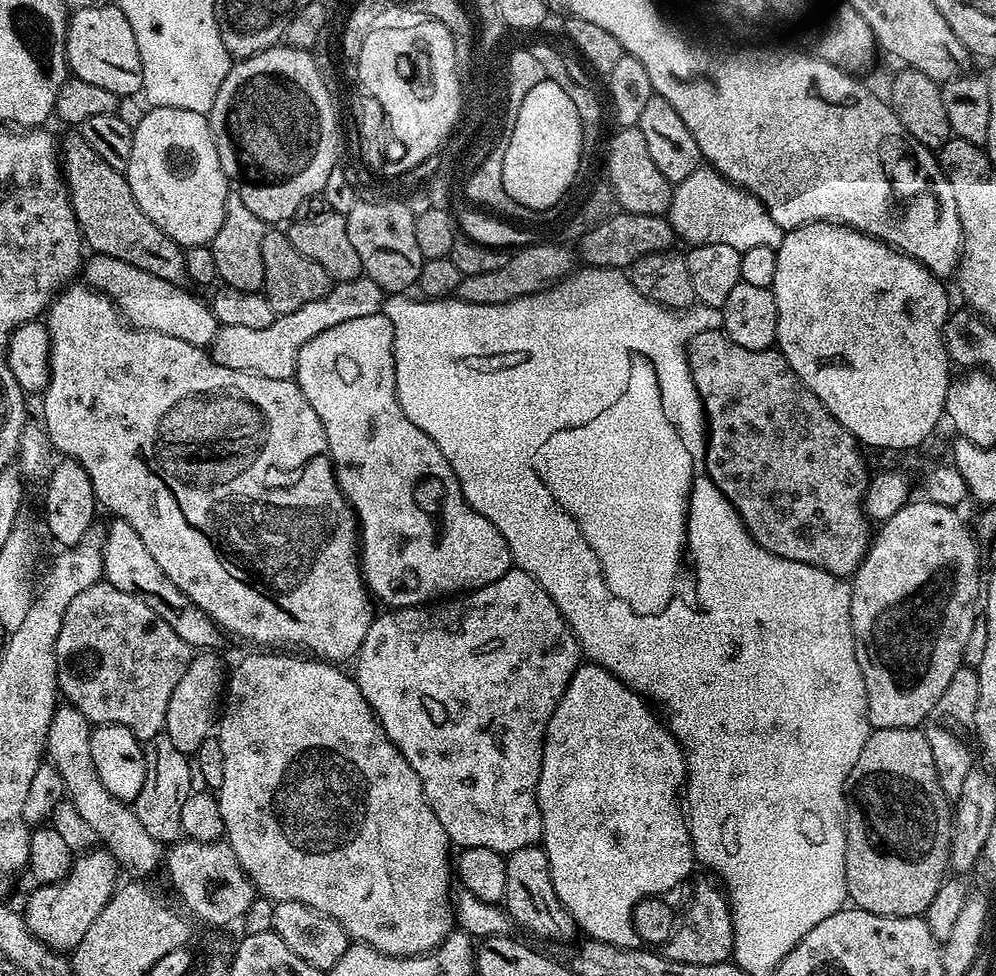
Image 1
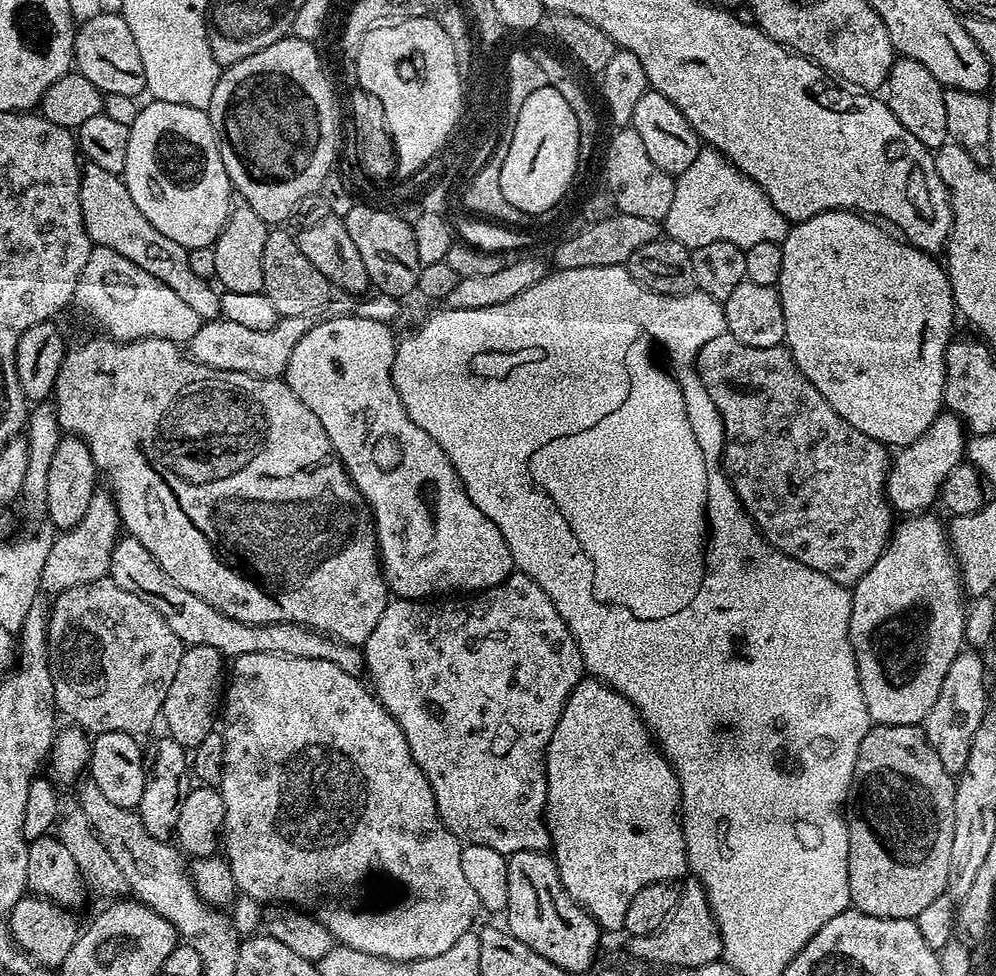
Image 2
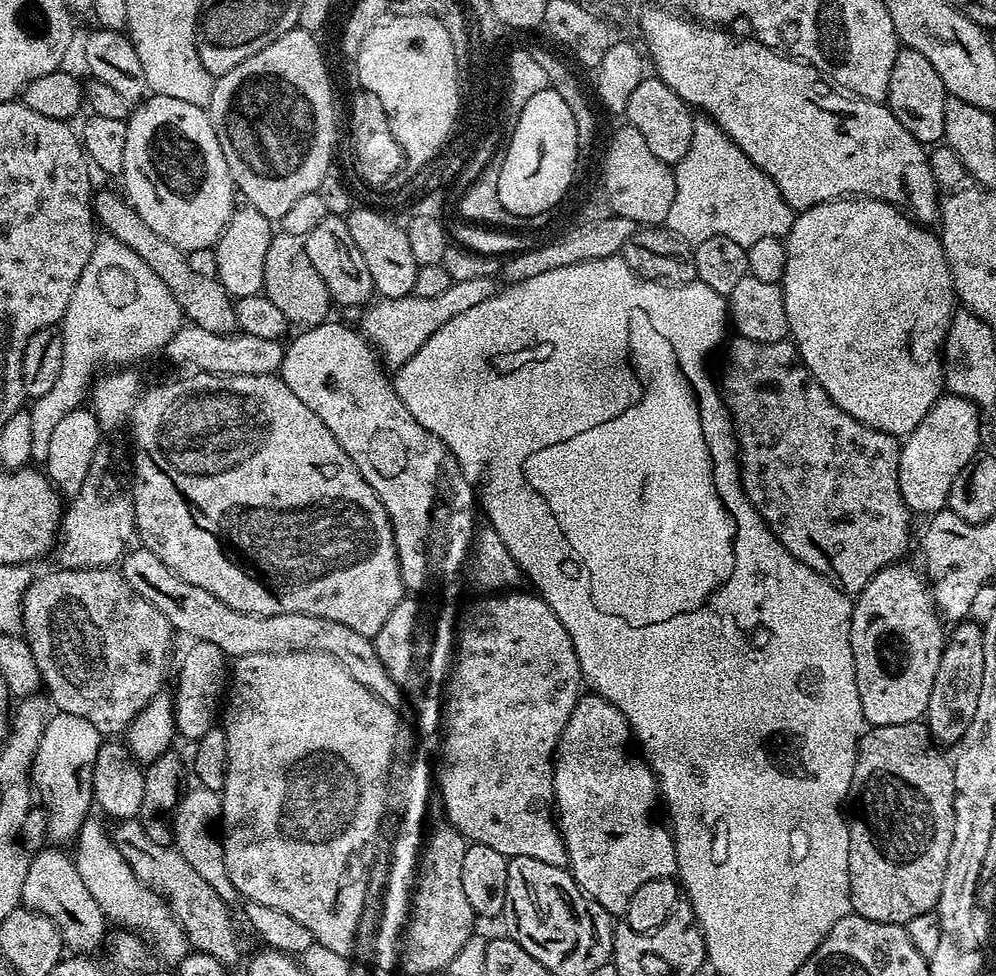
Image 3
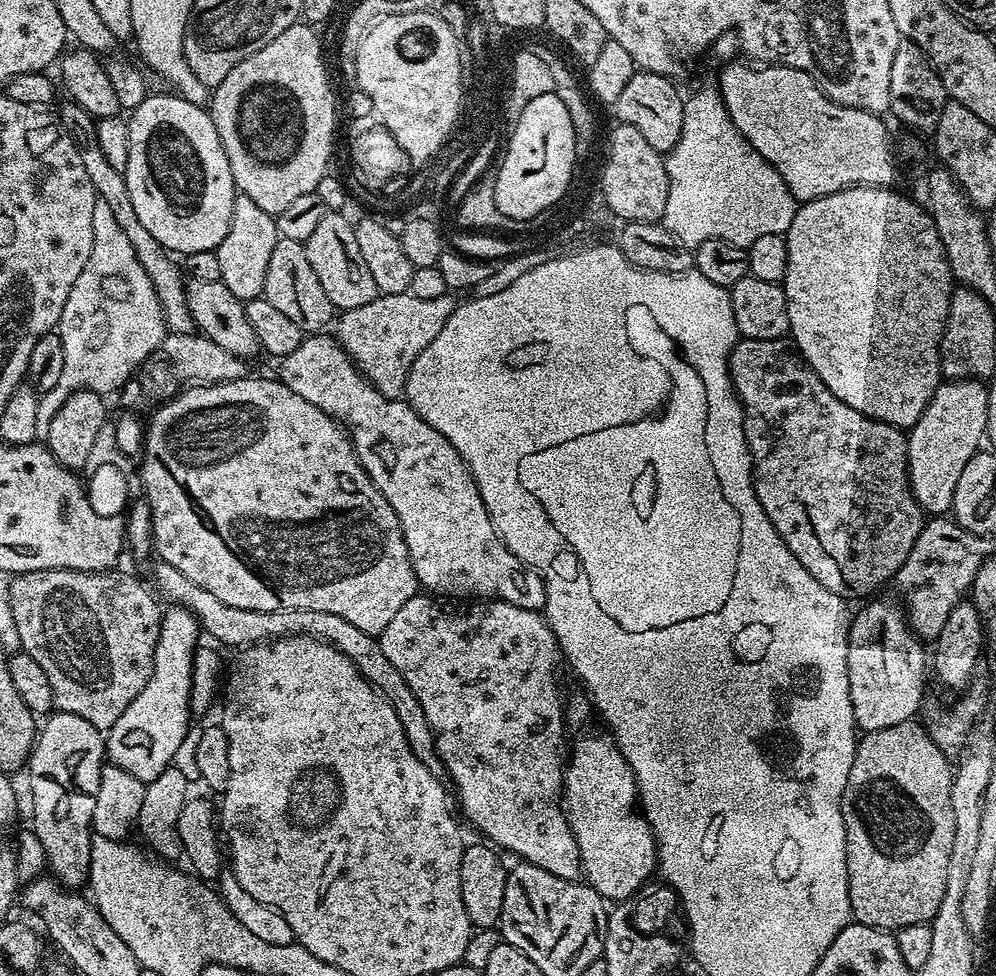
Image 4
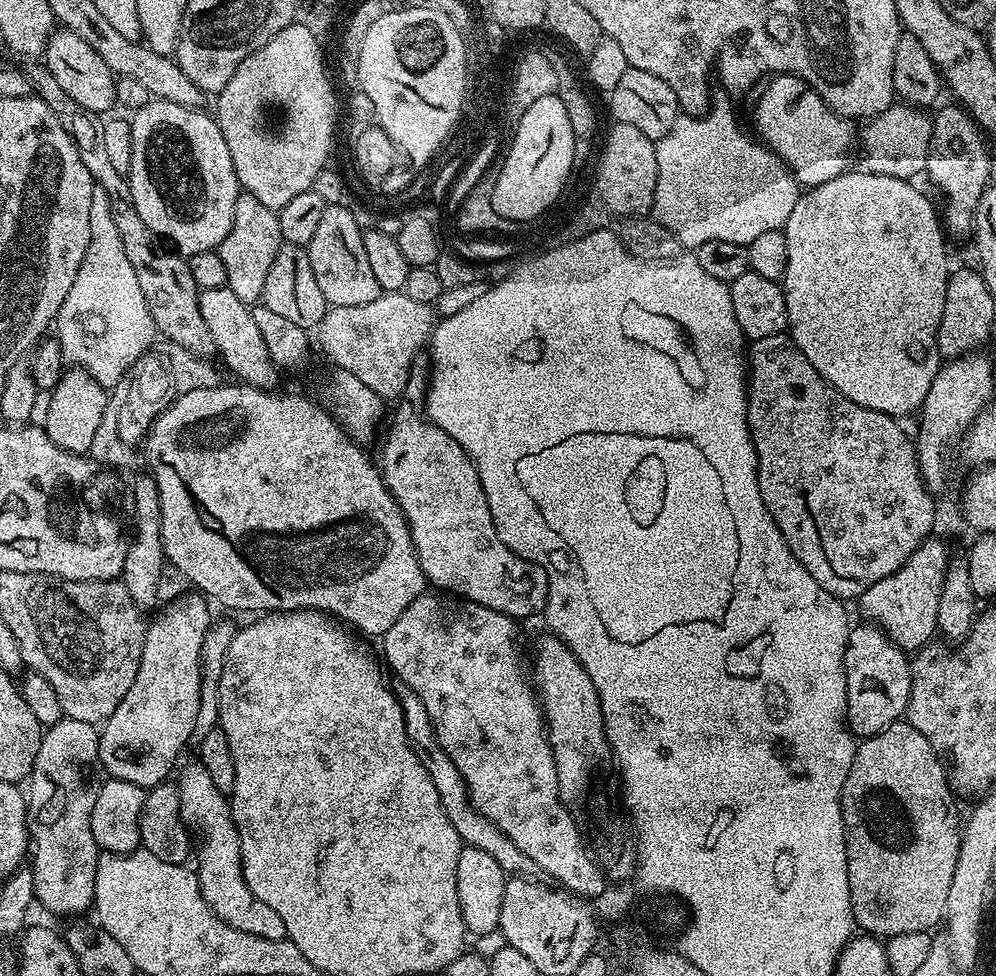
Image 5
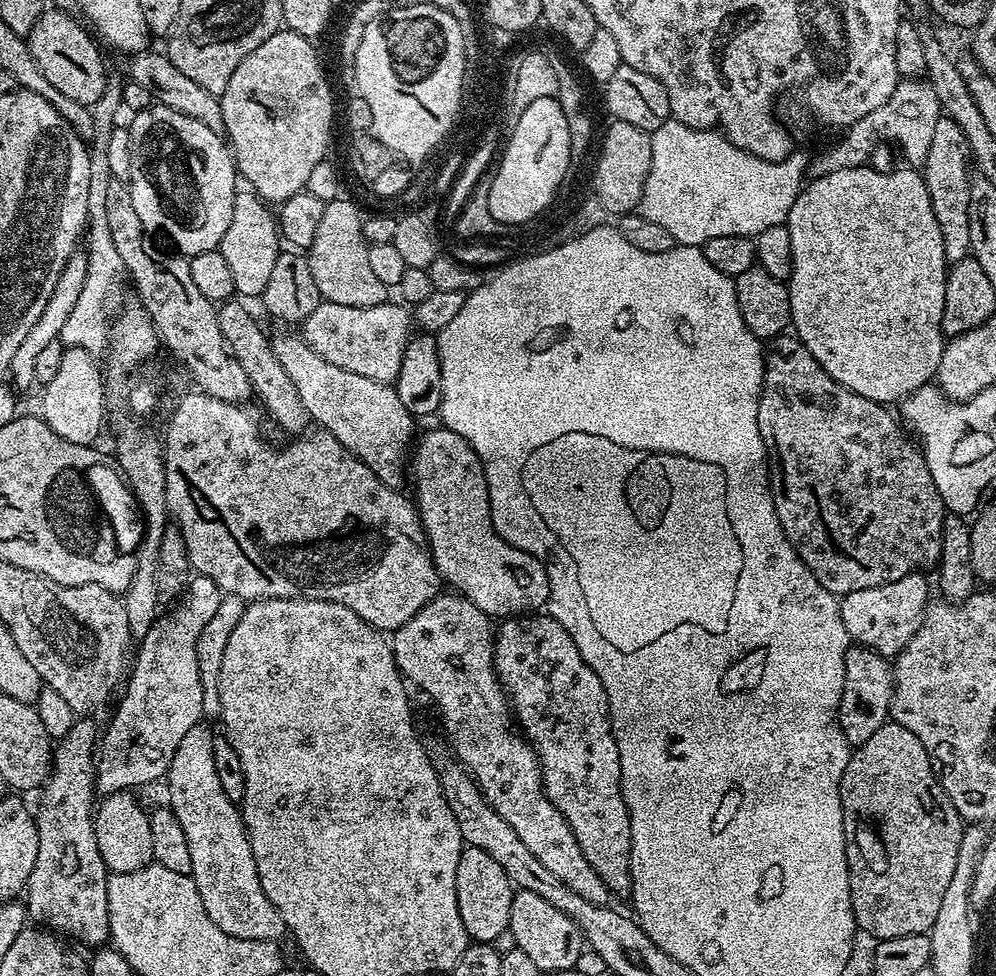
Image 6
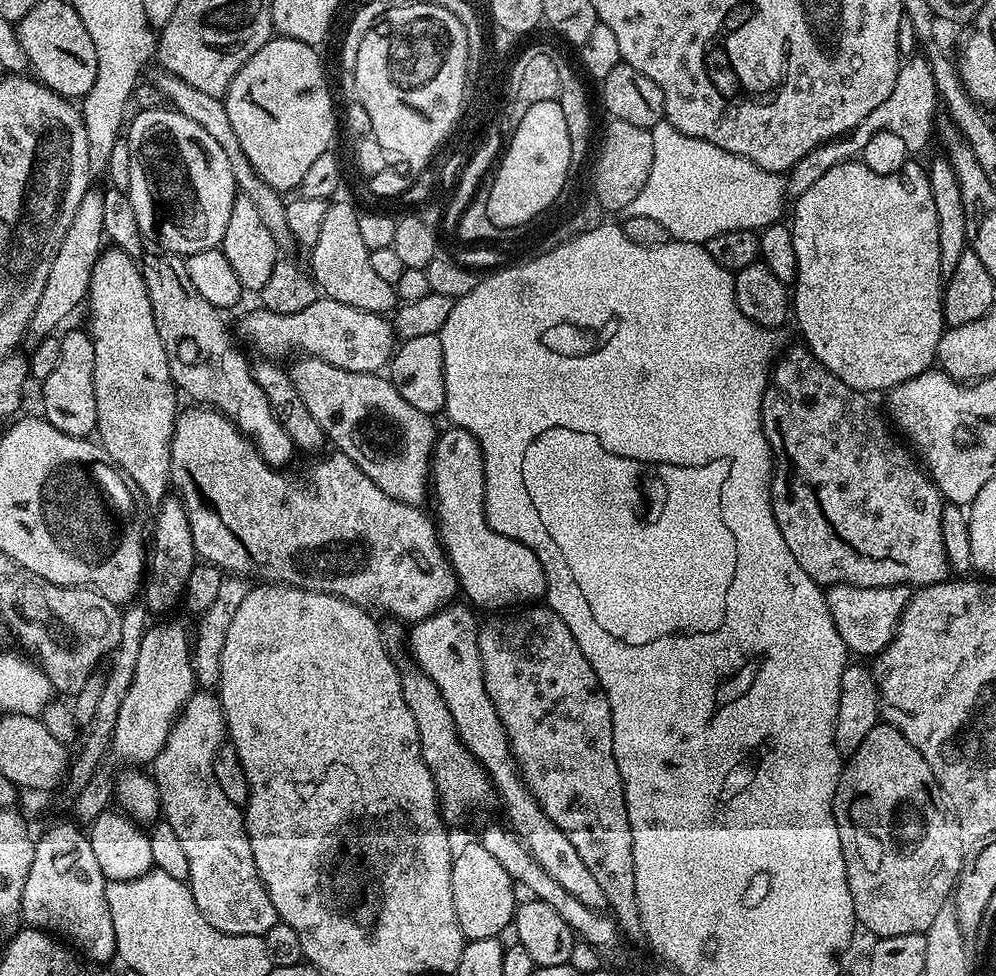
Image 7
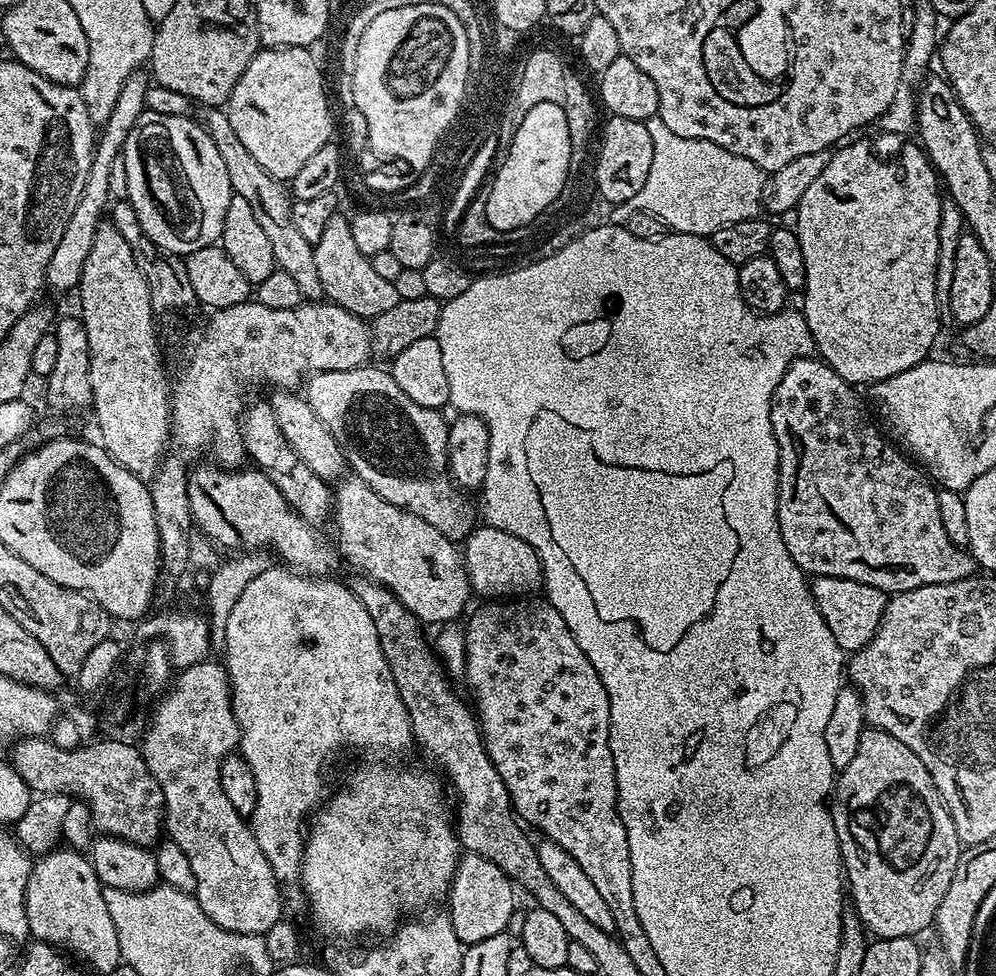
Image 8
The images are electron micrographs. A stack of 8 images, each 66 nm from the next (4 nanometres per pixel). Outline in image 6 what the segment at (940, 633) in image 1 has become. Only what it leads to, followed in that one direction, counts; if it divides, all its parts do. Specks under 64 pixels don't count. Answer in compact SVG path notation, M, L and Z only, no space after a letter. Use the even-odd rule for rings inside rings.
M849 647L840 703L840 729L849 746L859 746L889 719L892 711L892 664L869 648Z

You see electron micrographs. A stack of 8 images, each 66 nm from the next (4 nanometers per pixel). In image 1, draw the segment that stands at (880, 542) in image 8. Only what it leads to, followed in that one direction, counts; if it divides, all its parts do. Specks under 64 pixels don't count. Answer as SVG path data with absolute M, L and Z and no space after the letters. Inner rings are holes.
M723 330L715 332L700 332L688 346L688 365L690 374L694 378L694 386L700 395L700 401L704 407L706 417L706 447L708 453L704 459L708 463L708 477L722 490L725 498L738 510L746 530L770 554L790 558L794 562L806 562L810 566L824 568L835 576L851 577L858 570L860 563L864 561L864 555L868 553L870 543L870 521L864 515L864 492L868 489L870 471L864 465L864 452L859 440L822 402L808 387L796 377L790 362L786 362L779 350L775 347L766 350L746 350L746 346L738 346Z

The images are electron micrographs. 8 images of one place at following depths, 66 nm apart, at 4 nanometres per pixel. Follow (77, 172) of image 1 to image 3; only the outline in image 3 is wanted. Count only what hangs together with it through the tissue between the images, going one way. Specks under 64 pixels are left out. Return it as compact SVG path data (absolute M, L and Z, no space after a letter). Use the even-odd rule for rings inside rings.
M97 191L94 196L94 216L101 225L104 223L108 227L105 228L107 235L118 238L118 242L130 246L130 250L134 250L134 254L138 254L138 258L142 258L142 262L146 262L146 266L150 266L150 270L154 270L154 274L158 274L158 278L166 282L170 294L174 294L189 325L196 325L202 330L211 332L235 333L237 331L236 305L233 297L228 295L219 280L197 274L190 267L184 249L174 246L174 242L166 242L162 234L154 234L154 230L150 230L150 226L142 222L142 218L127 199L117 196L112 192L100 191Z

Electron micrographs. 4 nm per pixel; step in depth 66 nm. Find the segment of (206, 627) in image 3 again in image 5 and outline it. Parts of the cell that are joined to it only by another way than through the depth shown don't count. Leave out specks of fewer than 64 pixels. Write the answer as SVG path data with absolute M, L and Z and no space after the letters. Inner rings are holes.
M396 680L391 685L391 689L396 695L396 701L402 706L402 722L406 726L406 738L414 754L418 754L418 762L422 762L426 774L430 774L430 782L434 782L434 790L438 790L438 802L442 802L442 810L446 810L446 818L450 818L450 826L458 830L461 845L490 854L490 858L494 858L494 862L498 862L498 866L502 866L502 870L509 877L539 877L541 871L538 862L534 862L527 854L522 854L522 850L518 850L518 846L514 846L514 842L510 842L510 838L502 830L498 830L498 826L494 826L494 822L490 822L490 818L486 818L486 814L479 812L468 799L466 782L462 774L458 774L458 766L450 762L450 754L442 750L422 698L418 698L418 694L414 694L414 690L410 690L410 686L406 686L406 682L401 680Z

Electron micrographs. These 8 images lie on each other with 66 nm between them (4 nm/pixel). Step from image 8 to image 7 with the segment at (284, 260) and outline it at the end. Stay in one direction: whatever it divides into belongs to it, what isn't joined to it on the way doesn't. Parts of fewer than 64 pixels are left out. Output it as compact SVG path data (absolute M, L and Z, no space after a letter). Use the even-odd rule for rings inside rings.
M160 70L157 73L154 83L161 97L166 98L167 103L175 111L190 118L190 122L198 122L198 126L202 126L202 130L206 130L206 134L210 134L210 138L214 138L214 142L218 142L219 148L226 153L226 159L230 161L230 171L234 174L237 189L254 201L254 206L257 208L259 216L262 217L262 223L265 224L266 230L270 230L277 245L284 246L284 243L289 243L292 240L292 235L290 226L286 226L285 197L266 182L262 182L262 178L258 178L254 166L250 166L246 154L242 154L242 146L238 146L238 134L234 134L234 126L230 126L230 114L226 114L223 99L214 94L205 94L202 90L195 89L188 82L182 82L182 78L169 72Z

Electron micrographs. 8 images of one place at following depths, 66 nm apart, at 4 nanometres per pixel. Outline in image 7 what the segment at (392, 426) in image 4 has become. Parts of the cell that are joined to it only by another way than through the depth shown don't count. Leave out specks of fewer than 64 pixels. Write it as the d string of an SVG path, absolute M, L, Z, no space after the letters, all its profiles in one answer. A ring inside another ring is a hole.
M448 426L445 432L443 429L437 435L436 444L432 447L430 492L434 500L436 496L434 523L437 532L440 533L440 544L444 547L444 553L448 555L459 591L465 592L469 596L467 599L477 609L508 610L513 606L524 606L529 602L539 601L536 599L539 596L541 599L547 593L548 579L542 562L538 562L538 554L534 554L534 550L522 542L498 534L498 530L488 525L488 519L484 513L484 455L474 434L459 427Z

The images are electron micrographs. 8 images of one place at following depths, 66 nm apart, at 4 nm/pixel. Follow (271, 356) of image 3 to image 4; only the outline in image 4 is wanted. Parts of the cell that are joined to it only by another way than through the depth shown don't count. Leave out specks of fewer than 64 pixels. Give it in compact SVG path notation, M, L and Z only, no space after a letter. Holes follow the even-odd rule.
M167 333L160 348L152 352L141 365L136 382L139 382L144 397L154 401L154 404L161 404L172 399L183 385L194 381L197 384L221 384L227 380L241 380L246 374L244 364L245 357L230 354L230 350L222 350L218 342L210 342L210 338L199 333Z

